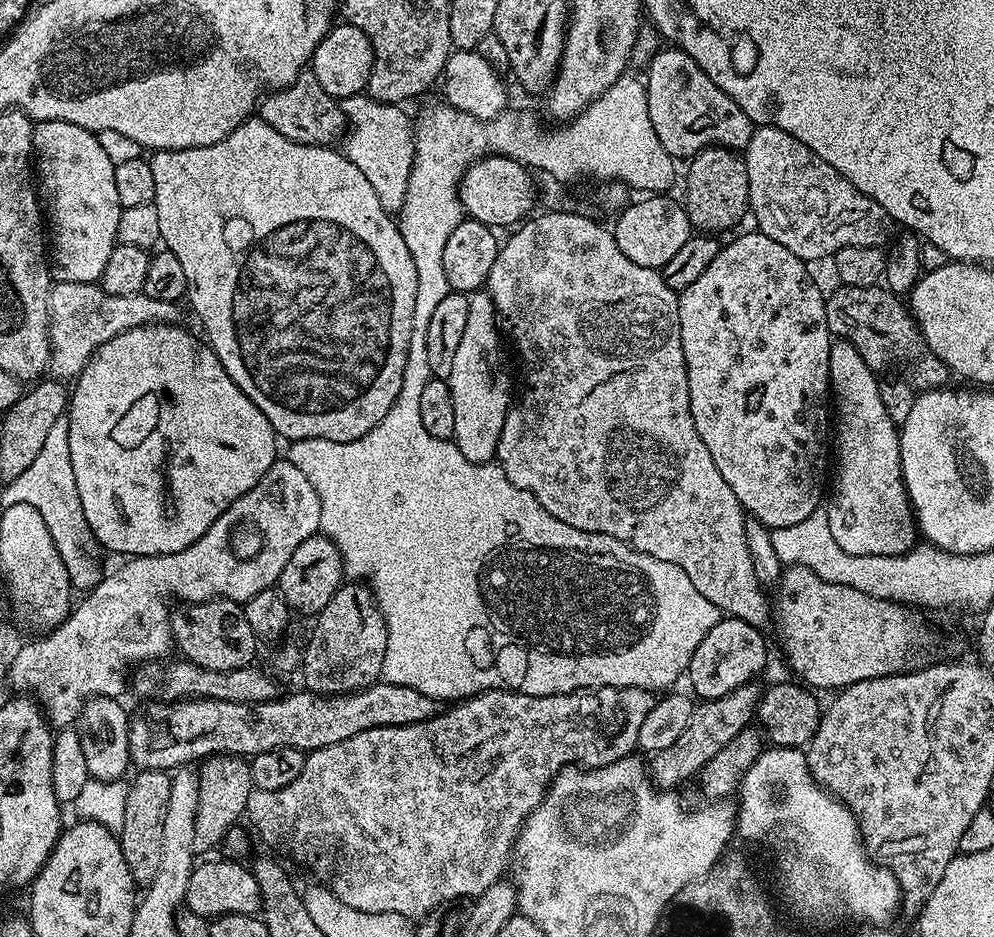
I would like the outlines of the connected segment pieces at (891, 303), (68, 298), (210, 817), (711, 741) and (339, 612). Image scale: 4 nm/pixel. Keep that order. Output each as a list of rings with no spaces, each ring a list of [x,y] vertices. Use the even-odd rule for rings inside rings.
[[[841,284],[834,294],[830,294],[824,302],[826,310],[826,326],[836,340],[845,340],[862,354],[862,362],[870,366],[873,372],[884,374],[887,368],[897,368],[899,375],[907,380],[917,393],[928,392],[931,388],[942,388],[949,383],[950,373],[941,360],[937,360],[935,354],[928,348],[924,336],[916,325],[916,317],[912,315],[909,305],[904,304],[897,293],[892,292],[887,286],[850,286]]]
[[[65,280],[53,283],[48,290],[48,341],[52,347],[48,372],[61,382],[75,381],[98,350],[98,346],[143,324],[179,321],[180,307],[179,303],[155,300],[138,292],[106,294],[99,283],[83,284]]]
[[[227,754],[209,756],[199,765],[198,818],[194,822],[194,846],[197,853],[204,854],[215,844],[223,845],[229,832],[233,831],[239,816],[245,815],[248,799],[254,791],[248,764],[241,757]]]
[[[749,682],[730,690],[730,694],[722,694],[722,698],[697,703],[690,714],[690,726],[682,730],[674,746],[655,753],[651,757],[650,779],[653,785],[660,790],[672,790],[677,787],[675,784],[680,784],[691,776],[693,779],[700,768],[706,766],[726,742],[730,742],[739,731],[753,723],[756,705],[760,703],[761,695],[761,685]]]
[[[345,582],[340,589],[326,602],[322,611],[315,613],[316,625],[308,636],[308,645],[302,648],[302,663],[298,672],[304,675],[303,687],[307,691],[321,696],[338,696],[346,692],[360,692],[364,688],[377,683],[384,675],[386,662],[386,642],[388,631],[380,608],[376,604],[376,597],[372,589],[364,582]]]

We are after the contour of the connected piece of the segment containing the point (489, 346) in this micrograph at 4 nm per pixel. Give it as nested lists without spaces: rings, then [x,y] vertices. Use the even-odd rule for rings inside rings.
[[[477,290],[471,293],[470,296],[470,314],[466,318],[466,334],[462,338],[461,344],[458,346],[458,351],[454,357],[454,370],[450,377],[452,393],[454,394],[454,443],[462,450],[462,454],[472,464],[487,464],[495,461],[496,451],[498,450],[498,438],[502,436],[502,422],[506,422],[506,414],[508,409],[514,403],[514,392],[512,396],[512,376],[508,373],[508,364],[504,361],[504,344],[500,341],[502,337],[501,329],[498,327],[498,317],[496,315],[496,307],[494,302],[489,298],[487,291]]]

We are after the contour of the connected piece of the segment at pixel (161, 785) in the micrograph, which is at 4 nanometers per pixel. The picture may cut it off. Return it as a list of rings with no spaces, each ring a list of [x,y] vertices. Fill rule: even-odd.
[[[149,768],[137,771],[137,776],[130,780],[126,794],[126,818],[122,821],[122,830],[118,833],[120,849],[124,855],[126,866],[132,875],[132,881],[137,886],[147,886],[154,882],[154,874],[158,870],[162,858],[162,822],[166,819],[166,805],[170,802],[171,775],[164,770],[150,770]]]

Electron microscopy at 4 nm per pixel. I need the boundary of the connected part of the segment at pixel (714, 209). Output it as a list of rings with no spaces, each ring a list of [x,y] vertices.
[[[704,148],[698,155],[687,161],[688,173],[683,173],[684,197],[682,203],[684,213],[688,215],[688,221],[692,223],[693,229],[704,234],[721,234],[727,228],[732,228],[749,211],[750,205],[748,195],[750,194],[750,182],[746,174],[743,155],[739,151],[730,148]]]

